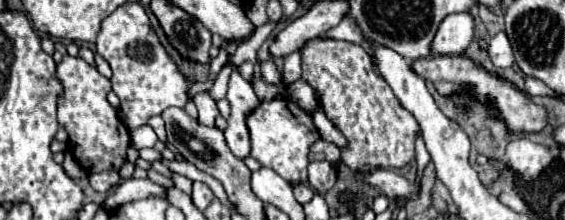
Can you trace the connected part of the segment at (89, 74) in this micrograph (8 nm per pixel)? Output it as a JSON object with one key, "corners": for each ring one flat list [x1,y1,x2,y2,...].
{"corners":[[69,54,63,56,63,60,57,64,55,78,59,78,59,82,63,86,63,92,57,98,57,120,69,134,69,148,71,148,75,160,81,164,81,168,87,174,97,174,103,170,121,170,121,166,127,162,127,148,131,146,131,138,129,138,129,128,121,122,115,108,107,102,107,94,111,92,109,78,101,76,97,72,97,68,87,64,83,58,69,56]]}

